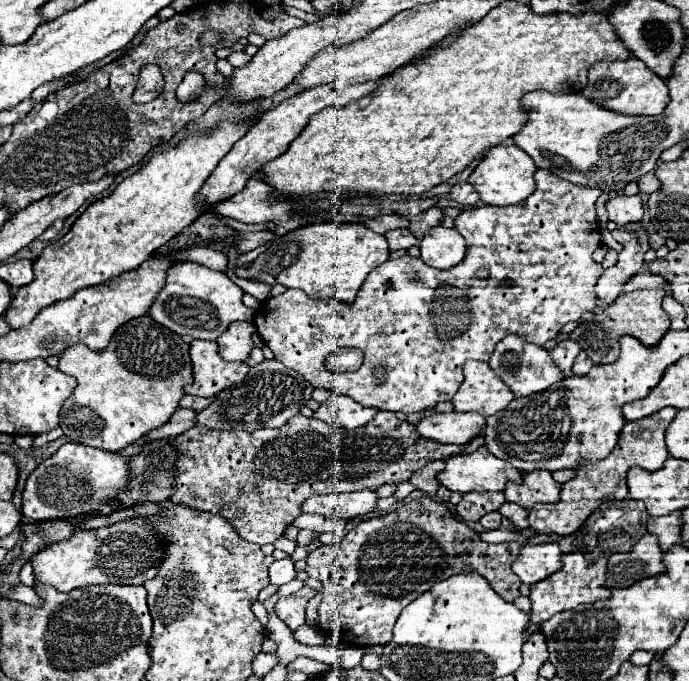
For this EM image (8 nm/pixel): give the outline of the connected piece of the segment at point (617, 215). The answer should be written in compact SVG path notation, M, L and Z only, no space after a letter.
M617 196L607 202L609 220L617 226L625 226L629 222L639 222L643 218L643 202L641 196Z

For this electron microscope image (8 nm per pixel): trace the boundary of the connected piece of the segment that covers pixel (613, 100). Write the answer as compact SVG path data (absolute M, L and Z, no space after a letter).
M615 60L615 62L597 62L589 70L589 86L583 90L585 98L591 102L623 114L661 114L669 104L669 94L665 80L649 70L641 60Z

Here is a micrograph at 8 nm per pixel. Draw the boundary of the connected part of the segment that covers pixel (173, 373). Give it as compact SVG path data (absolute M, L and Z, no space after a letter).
M141 316L123 324L113 334L109 346L101 352L91 352L85 344L69 346L61 354L59 370L77 378L79 382L59 414L59 426L63 434L77 444L109 452L119 452L125 446L135 444L153 428L159 428L169 422L173 412L179 408L179 400L185 396L185 384L193 384L193 364L189 358L189 346L181 340L179 334L157 324L149 316Z

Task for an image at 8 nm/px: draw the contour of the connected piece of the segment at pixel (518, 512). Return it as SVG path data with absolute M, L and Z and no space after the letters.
M505 502L505 504L499 508L499 512L501 512L505 518L509 518L509 522L515 526L515 530L525 530L525 528L529 528L529 522L527 522L529 512L527 512L525 508L521 508L521 506L517 506L517 504Z

